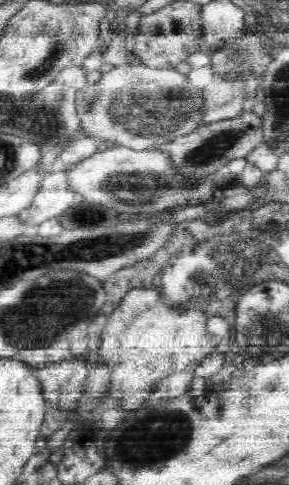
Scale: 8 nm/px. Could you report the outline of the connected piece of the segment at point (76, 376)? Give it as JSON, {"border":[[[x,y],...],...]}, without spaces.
{"border":[[[74,357],[36,368],[44,384],[48,405],[72,407],[82,396],[82,382],[87,371],[86,357]]]}

